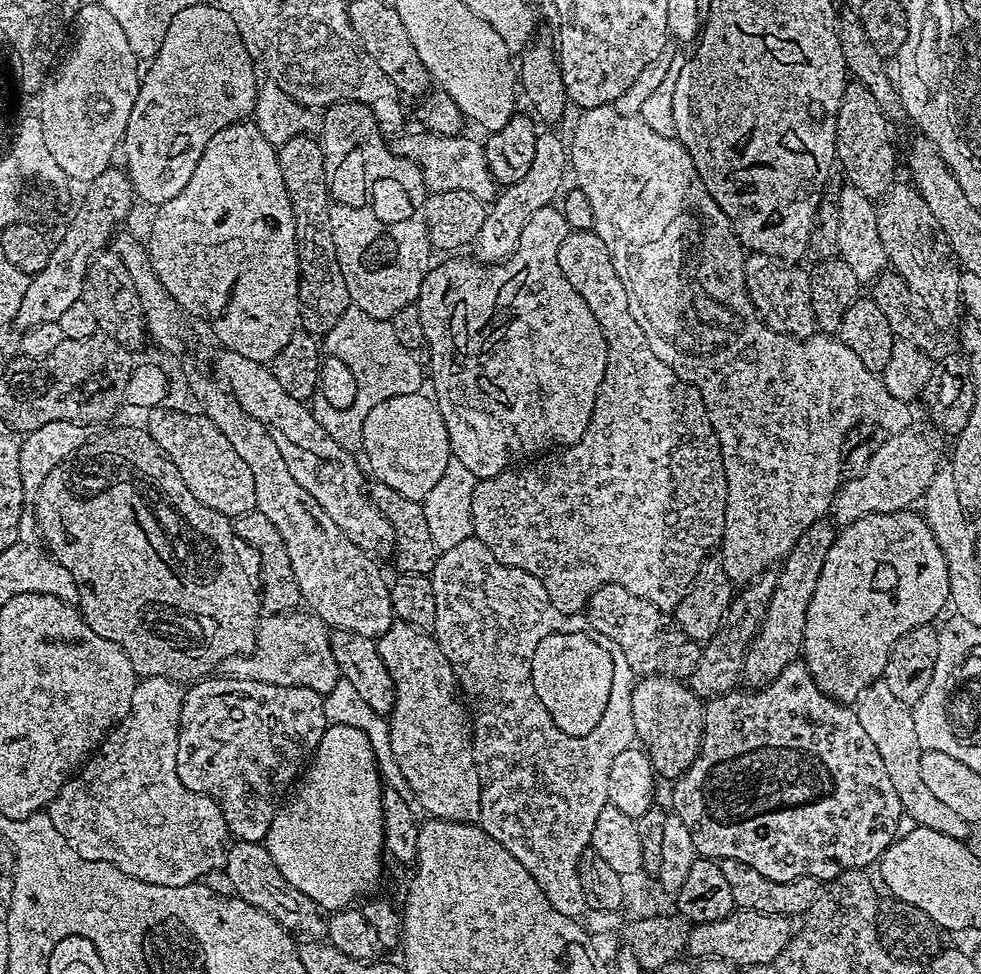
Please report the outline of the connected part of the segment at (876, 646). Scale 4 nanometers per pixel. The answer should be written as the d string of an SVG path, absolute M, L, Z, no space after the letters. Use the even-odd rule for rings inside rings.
M903 515L895 516L872 516L868 520L862 521L856 527L848 529L839 537L840 541L836 545L829 547L824 554L822 570L818 570L818 582L814 582L814 590L810 590L810 602L806 602L804 611L804 633L800 643L799 667L808 685L816 694L826 701L832 708L839 712L855 713L865 705L869 698L877 695L880 691L887 689L888 679L892 673L893 664L896 661L897 654L900 653L902 645L914 630L922 626L933 623L937 618L936 615L943 610L947 604L950 604L952 591L950 590L950 574L946 574L946 562L942 554L938 552L938 546L932 541L927 531L919 532L916 528L911 528L904 521Z

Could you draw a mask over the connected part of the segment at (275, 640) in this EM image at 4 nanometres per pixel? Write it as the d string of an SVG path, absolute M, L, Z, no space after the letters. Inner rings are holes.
M304 610L265 615L256 628L256 649L247 656L226 658L221 662L219 671L230 680L270 682L270 686L306 686L321 694L327 694L342 679L338 662L334 662L330 628L319 617Z

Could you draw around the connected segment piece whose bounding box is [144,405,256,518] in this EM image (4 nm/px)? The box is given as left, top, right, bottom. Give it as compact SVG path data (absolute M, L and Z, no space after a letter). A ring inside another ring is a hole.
M156 405L149 409L144 426L164 454L178 466L178 472L189 487L190 494L203 505L229 518L253 511L256 507L254 477L247 463L239 457L238 450L204 413L168 407Z

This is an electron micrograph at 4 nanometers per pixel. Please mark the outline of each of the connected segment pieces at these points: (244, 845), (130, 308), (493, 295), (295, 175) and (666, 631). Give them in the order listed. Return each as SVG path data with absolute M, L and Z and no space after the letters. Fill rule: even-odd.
M245 840L233 843L227 849L222 861L223 868L229 882L232 883L231 891L239 896L242 902L250 902L250 906L262 910L262 914L270 914L270 918L278 921L285 932L289 934L297 932L298 935L304 936L300 938L307 938L312 942L327 937L328 922L325 913L314 901L306 898L302 890L285 887L284 892L280 892L284 879L278 866L274 866L274 858L270 858L268 849L263 843L255 844Z
M105 250L92 257L88 273L84 279L82 303L90 306L94 313L97 329L103 335L114 338L122 347L137 350L146 341L146 325L142 312L142 302L138 302L138 289L122 263L122 258L114 250Z
M549 206L542 210L537 210L534 214L534 218L530 218L530 222L526 222L526 226L522 229L522 238L518 238L518 246L512 252L511 256L507 260L494 264L491 266L485 266L481 261L475 258L469 258L469 260L463 260L463 255L456 254L451 258L444 258L439 262L433 263L429 267L426 278L422 282L420 287L420 298L418 301L418 309L420 308L420 328L424 331L424 340L428 343L428 352L432 355L432 372L430 368L430 388L436 391L434 393L434 401L441 412L442 420L445 423L446 430L449 432L449 446L451 448L451 455L458 462L462 462L462 466L467 466L470 470L470 474L474 474L477 480L485 480L491 476L497 476L499 472L504 472L508 468L513 467L517 462L523 461L525 458L535 458L549 450L558 448L567 448L569 444L578 442L582 438L582 434L586 434L586 426L590 426L590 414L594 414L594 402L596 401L596 395L598 390L602 386L602 378L606 374L606 362L608 361L608 347L606 346L606 338L602 334L600 329L600 323L598 318L594 318L594 314L590 310L590 306L586 306L586 302L582 298L582 294L578 294L578 290L574 290L574 286L570 286L570 282L566 278L566 274L562 274L562 266L558 266L558 246L562 246L562 242L568 237L570 229L563 211L559 207Z
M310 136L290 138L290 142L279 145L276 157L282 170L282 182L286 182L290 206L294 210L294 230L300 267L300 324L303 331L311 332L313 336L320 338L331 330L334 322L338 322L338 318L342 318L342 314L350 307L346 278L342 278L342 266L338 266L338 254L330 226L330 210L334 205L332 195L328 192L324 146L319 139Z
M617 584L596 588L588 599L586 615L589 622L606 638L610 638L626 654L633 673L637 677L669 676L671 680L687 681L698 664L701 645L691 640L676 625L675 619L648 600L630 594Z

